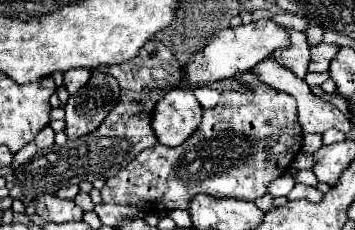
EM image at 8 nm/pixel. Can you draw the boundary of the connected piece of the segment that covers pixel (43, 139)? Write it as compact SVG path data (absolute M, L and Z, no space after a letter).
M48 125L46 129L42 129L38 135L36 135L36 139L34 139L34 143L36 143L36 147L38 149L48 149L50 145L54 145L54 131L52 131L52 127Z

